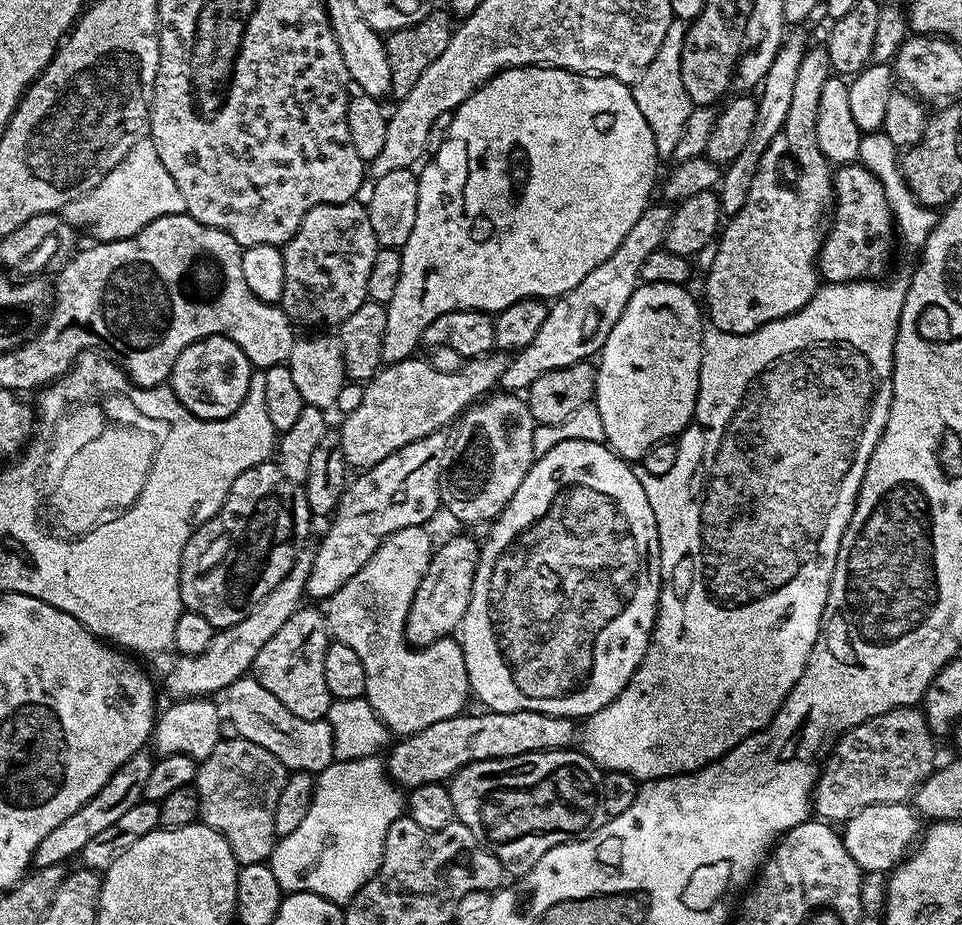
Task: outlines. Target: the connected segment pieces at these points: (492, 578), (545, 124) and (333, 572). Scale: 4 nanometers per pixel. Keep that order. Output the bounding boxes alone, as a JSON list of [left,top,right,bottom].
[[458,441,660,718],[380,68,658,365],[305,431,450,601]]

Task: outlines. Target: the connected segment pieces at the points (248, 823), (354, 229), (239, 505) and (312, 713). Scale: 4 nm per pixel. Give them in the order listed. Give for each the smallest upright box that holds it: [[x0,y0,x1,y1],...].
[[194,739,289,865],[279,200,378,330],[180,462,314,630],[251,606,333,720]]

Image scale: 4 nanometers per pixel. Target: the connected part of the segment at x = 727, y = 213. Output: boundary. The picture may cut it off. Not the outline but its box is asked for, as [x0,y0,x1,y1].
[718,42,806,218]

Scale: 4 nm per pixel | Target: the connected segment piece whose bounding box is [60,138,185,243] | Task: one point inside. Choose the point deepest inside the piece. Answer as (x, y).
(139, 190)

